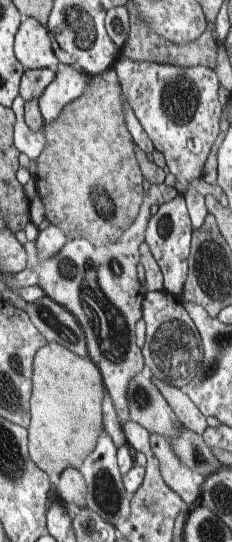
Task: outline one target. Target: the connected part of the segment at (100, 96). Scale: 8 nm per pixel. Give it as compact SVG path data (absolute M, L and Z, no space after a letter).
M111 67L102 74L90 76L84 94L81 95L81 97L78 97L74 102L65 105L59 112L59 115L53 121L44 123L44 126L41 129L46 140L40 154L34 156L36 163L36 173L34 176L36 180L36 190L43 199L44 214L46 215L46 218L49 219L49 223L60 227L66 233L66 237L69 240L86 238L96 246L113 245L123 235L123 232L134 223L137 213L139 213L139 207L141 207L143 201L143 175L141 175L142 169L139 169L140 163L136 157L137 143L135 143L127 125L122 95L123 89L117 70L114 67Z

